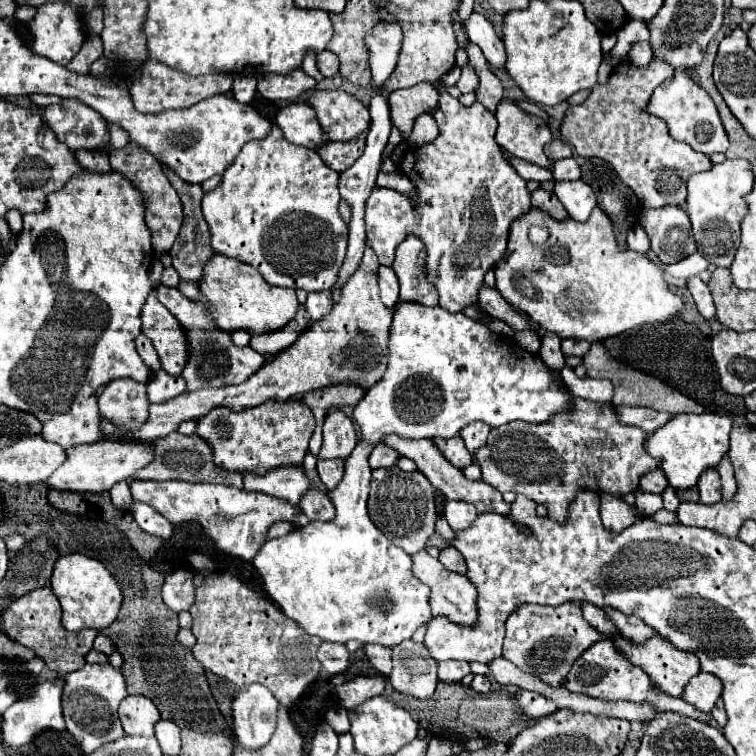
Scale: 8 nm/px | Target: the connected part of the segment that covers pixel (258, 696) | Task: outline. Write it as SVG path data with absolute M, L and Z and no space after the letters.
M249 684L235 694L231 706L235 736L245 748L257 750L271 740L277 722L279 702L265 686Z

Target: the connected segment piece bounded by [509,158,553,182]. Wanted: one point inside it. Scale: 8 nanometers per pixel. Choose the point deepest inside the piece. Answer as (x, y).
(528, 171)

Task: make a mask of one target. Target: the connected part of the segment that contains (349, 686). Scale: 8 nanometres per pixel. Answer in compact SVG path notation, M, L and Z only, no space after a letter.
M375 676L375 678L355 678L351 682L345 682L339 688L339 700L341 706L347 710L353 710L361 702L379 696L385 690L385 676Z

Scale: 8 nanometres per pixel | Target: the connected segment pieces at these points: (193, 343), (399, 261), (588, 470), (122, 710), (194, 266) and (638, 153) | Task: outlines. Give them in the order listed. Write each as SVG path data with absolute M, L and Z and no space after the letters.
M163 284L157 288L157 298L179 320L179 324L187 332L189 358L187 358L187 364L181 372L181 376L187 382L187 390L223 388L229 384L241 384L265 364L265 358L259 352L255 352L253 348L235 346L231 336L217 328L213 316L209 316L207 308L201 302L195 302L195 300L183 296L177 288L167 288Z
M411 234L397 246L391 268L399 276L399 284L401 284L399 300L417 302L423 306L437 306L439 294L435 286L427 280L425 258L427 258L425 244Z
M573 396L573 408L555 414L547 422L529 424L517 420L499 428L491 428L487 444L479 448L473 454L473 458L481 466L483 480L489 486L499 490L501 494L515 490L515 494L523 494L537 504L545 504L547 516L559 524L565 524L569 516L569 504L575 500L577 492L581 490L607 492L615 498L621 498L625 494L639 490L639 480L645 472L653 472L661 468L661 460L645 452L647 436L649 434L637 426L621 424L611 402L597 404L593 400Z
M127 696L119 706L119 720L121 720L125 734L129 734L129 736L153 736L153 726L159 718L161 716L159 716L155 704L145 696Z
M163 166L163 170L165 170L165 174L169 176L171 186L173 186L175 192L179 194L181 204L183 204L183 214L185 214L181 232L179 232L179 236L177 236L177 240L175 240L175 244L173 244L173 248L169 250L169 254L171 254L171 258L173 258L173 268L179 272L181 280L189 280L189 282L199 284L199 282L201 282L201 276L203 276L203 266L205 266L205 264L211 260L211 256L215 254L213 248L211 248L211 244L209 244L209 230L207 230L207 224L205 224L203 214L201 214L203 190L201 190L201 186L197 186L197 184L185 184L185 182L181 182L181 178L179 178L177 174L173 174L173 172L169 172L165 166Z
M651 60L647 68L637 68L631 62L621 62L619 68L613 68L609 80L603 86L593 86L591 96L577 106L571 106L565 112L563 124L561 124L561 136L567 144L575 148L579 156L587 158L601 158L613 166L617 176L621 178L623 184L627 184L635 196L643 202L645 208L661 208L669 204L683 204L687 198L687 180L695 172L705 172L711 170L711 160L705 154L695 152L689 144L677 142L665 128L663 120L657 120L655 116L649 116L645 112L645 104L649 102L649 96L653 94L653 88L657 84L663 84L673 76L673 68L669 64L661 64L661 60Z

